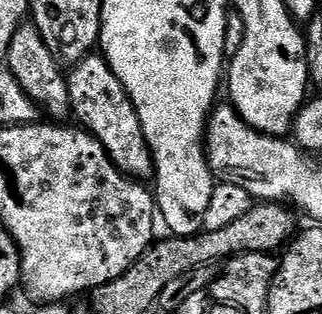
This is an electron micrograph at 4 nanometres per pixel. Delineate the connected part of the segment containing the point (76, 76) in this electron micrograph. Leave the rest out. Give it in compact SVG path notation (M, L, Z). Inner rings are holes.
M94 52L68 71L69 95L73 105L71 114L84 129L96 136L99 144L109 153L111 159L121 171L134 180L149 180L154 177L153 153L149 150L147 140L143 136L143 128L139 124L139 116L135 112L135 104L130 100L123 84L119 84L119 76L111 72L108 60L100 53Z

